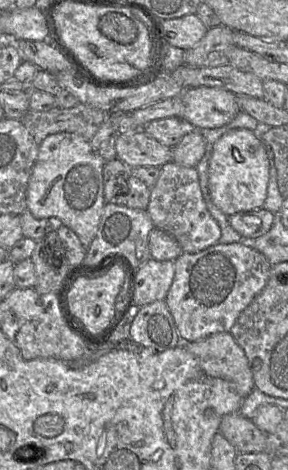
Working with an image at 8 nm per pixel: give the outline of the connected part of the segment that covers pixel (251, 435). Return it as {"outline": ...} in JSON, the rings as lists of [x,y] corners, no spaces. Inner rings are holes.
{"outline":[[[240,412],[225,415],[221,420],[219,432],[238,453],[259,453],[266,449],[267,434]]]}

